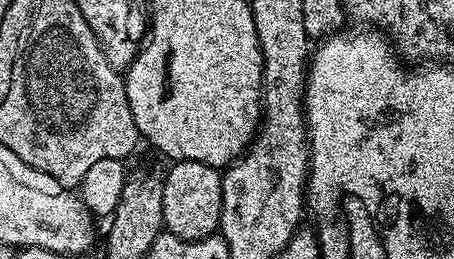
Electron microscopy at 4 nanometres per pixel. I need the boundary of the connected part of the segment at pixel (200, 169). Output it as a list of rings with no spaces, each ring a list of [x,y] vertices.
[[[176,160],[170,165],[171,169],[166,169],[163,178],[163,197],[161,206],[163,207],[163,226],[168,232],[172,232],[177,238],[182,240],[204,240],[207,236],[216,235],[219,231],[219,219],[221,218],[221,198],[223,197],[223,177],[220,169],[209,166],[205,162],[193,162],[192,160]]]

